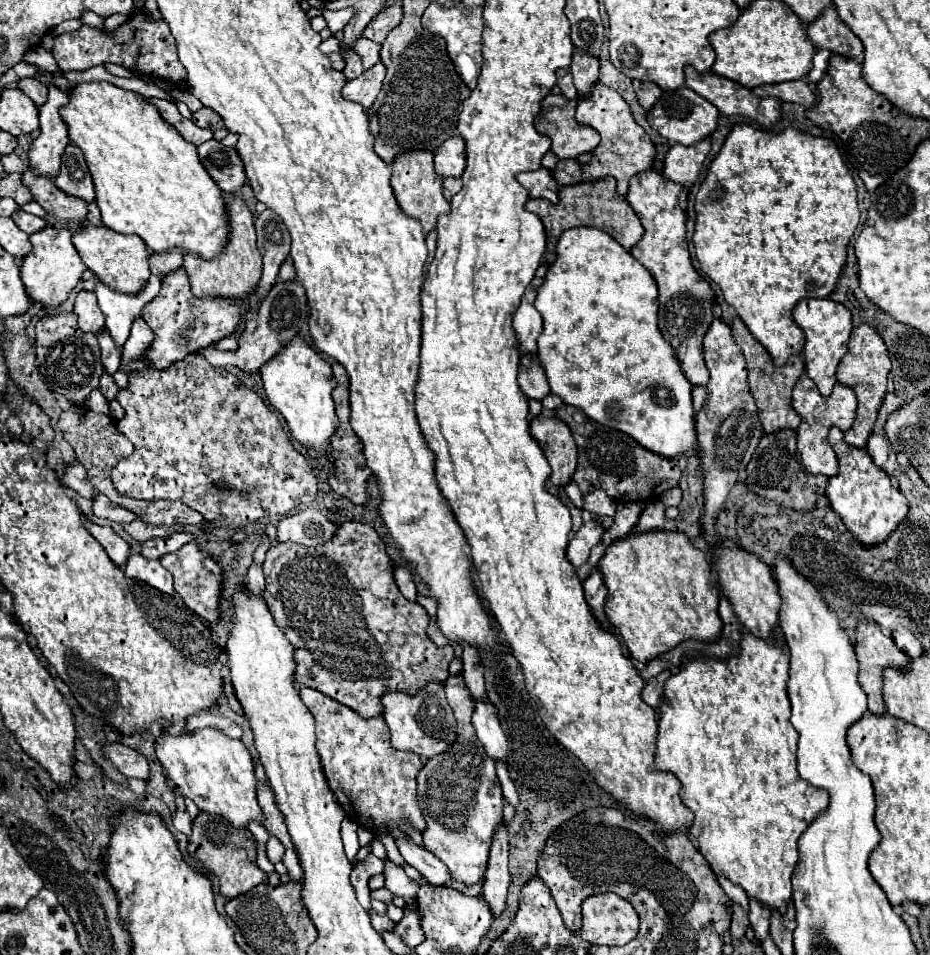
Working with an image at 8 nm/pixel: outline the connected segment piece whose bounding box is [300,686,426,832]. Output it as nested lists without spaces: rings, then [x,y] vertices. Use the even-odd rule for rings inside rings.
[[[306,686],[300,688],[300,698],[316,718],[316,750],[322,770],[346,816],[370,832],[390,832],[400,822],[422,832],[426,822],[416,800],[416,776],[424,766],[422,758],[392,748],[390,730],[382,716],[360,718],[352,708]]]

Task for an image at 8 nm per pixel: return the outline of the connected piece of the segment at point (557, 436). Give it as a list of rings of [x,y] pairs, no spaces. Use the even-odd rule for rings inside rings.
[[[536,416],[530,424],[530,434],[540,442],[540,446],[544,448],[544,456],[550,462],[552,474],[548,484],[562,486],[570,482],[576,470],[578,448],[568,426],[556,416]]]

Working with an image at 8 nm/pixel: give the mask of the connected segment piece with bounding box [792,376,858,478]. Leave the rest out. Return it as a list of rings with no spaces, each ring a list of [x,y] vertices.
[[[802,376],[794,386],[792,406],[798,412],[798,416],[802,418],[802,424],[798,428],[798,452],[800,452],[804,470],[808,474],[824,474],[828,478],[836,476],[838,474],[838,458],[836,458],[832,446],[826,442],[826,436],[832,426],[840,428],[842,432],[852,428],[852,422],[856,420],[856,408],[858,408],[858,400],[856,400],[854,392],[848,386],[836,384],[834,392],[828,398],[824,398],[824,396],[820,396],[820,392],[812,380],[808,376]]]

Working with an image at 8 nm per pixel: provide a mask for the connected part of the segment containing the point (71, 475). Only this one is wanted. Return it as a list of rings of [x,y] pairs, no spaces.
[[[78,462],[66,466],[64,476],[62,476],[62,484],[66,484],[72,490],[76,490],[82,498],[92,498],[94,496],[94,488],[92,488],[92,484],[86,478],[86,470]]]

